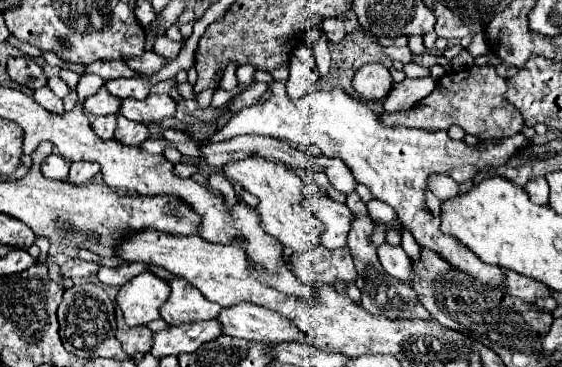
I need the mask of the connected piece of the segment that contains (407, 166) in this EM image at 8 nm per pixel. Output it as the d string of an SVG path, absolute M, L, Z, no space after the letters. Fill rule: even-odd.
M273 81L269 83L267 99L257 101L251 107L243 107L237 115L231 117L231 121L225 127L216 131L209 139L199 140L190 137L196 143L211 144L245 133L275 137L299 147L317 145L325 157L343 159L359 183L369 187L379 201L387 203L397 211L403 227L407 227L413 233L415 241L421 247L439 253L457 269L481 279L491 287L499 287L503 283L505 275L499 267L483 263L481 259L477 259L477 255L473 255L473 251L469 251L469 247L461 245L461 241L453 239L451 235L445 235L439 229L441 217L435 217L429 211L425 203L425 191L429 189L427 181L433 173L443 173L455 179L457 183L463 183L473 179L483 169L505 165L505 161L519 147L529 143L521 133L497 141L489 139L475 147L469 147L463 141L453 141L447 135L447 131L425 131L401 125L383 125L381 117L367 105L363 105L361 99L351 97L341 89L309 91L299 99L289 99L285 91L285 81Z

